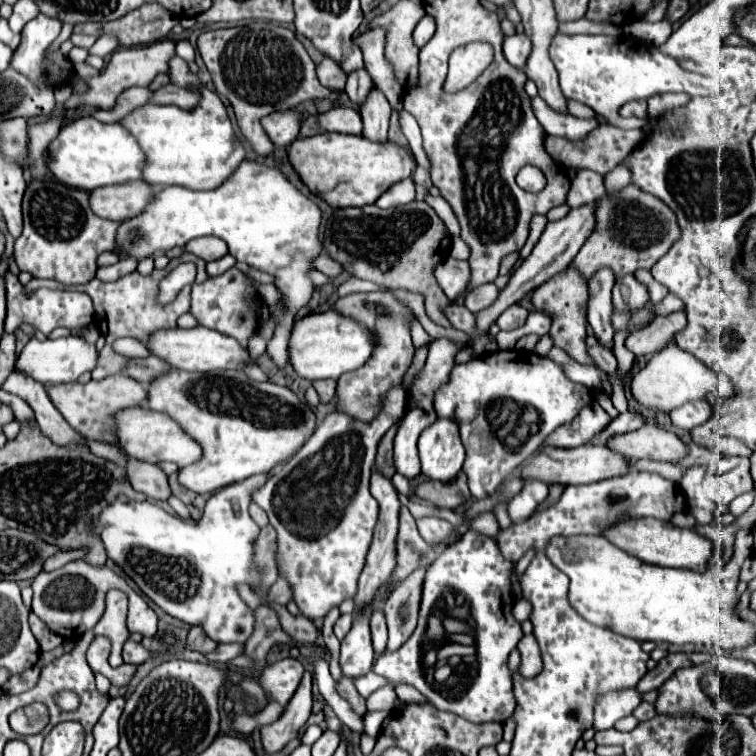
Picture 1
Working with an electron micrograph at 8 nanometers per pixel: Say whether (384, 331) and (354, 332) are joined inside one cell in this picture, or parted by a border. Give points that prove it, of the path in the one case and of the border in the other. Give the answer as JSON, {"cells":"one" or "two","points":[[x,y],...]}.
{"cells":"two","points":[[345,315],[348,318],[358,319],[358,322],[366,323],[369,326],[369,329],[375,332],[376,345],[375,350],[373,351]]}

